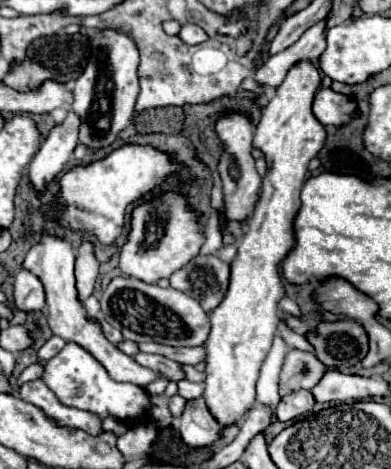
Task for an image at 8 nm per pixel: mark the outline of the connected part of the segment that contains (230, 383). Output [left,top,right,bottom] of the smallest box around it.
[203,62,325,426]

